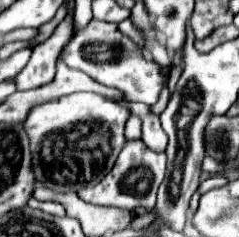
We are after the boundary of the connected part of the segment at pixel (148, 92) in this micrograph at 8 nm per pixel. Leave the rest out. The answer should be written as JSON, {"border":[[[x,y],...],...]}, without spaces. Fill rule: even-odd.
{"border":[[[92,19],[82,31],[74,33],[62,51],[62,59],[68,67],[84,71],[94,81],[114,87],[124,93],[126,101],[138,101],[154,105],[164,89],[164,67],[152,59],[146,59],[142,47],[130,37],[122,35],[114,23]]]}

